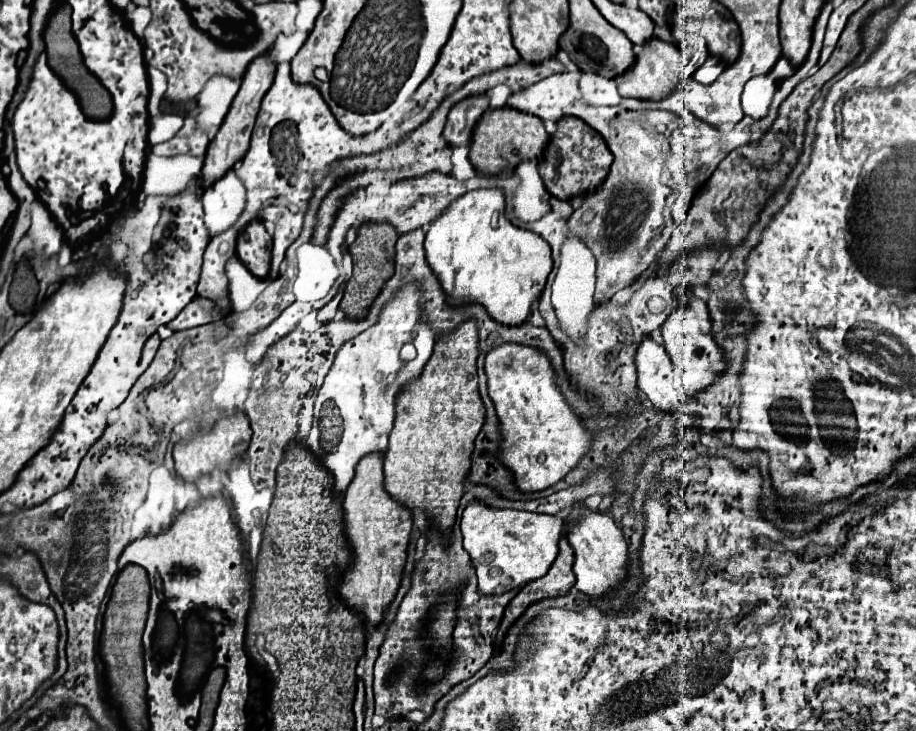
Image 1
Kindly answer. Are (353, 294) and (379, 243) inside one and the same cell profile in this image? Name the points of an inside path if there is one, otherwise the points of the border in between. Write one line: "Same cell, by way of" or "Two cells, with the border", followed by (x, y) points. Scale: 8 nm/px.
Same cell, by way of (358, 289)

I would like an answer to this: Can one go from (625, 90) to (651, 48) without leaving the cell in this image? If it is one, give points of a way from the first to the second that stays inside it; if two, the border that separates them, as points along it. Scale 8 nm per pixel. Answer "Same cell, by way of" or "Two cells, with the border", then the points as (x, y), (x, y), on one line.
Same cell, by way of (643, 69)

